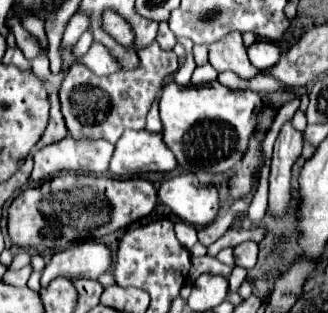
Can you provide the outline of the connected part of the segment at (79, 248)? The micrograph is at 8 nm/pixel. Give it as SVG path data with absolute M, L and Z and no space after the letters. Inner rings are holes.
M78 242L70 248L56 252L42 272L42 286L48 286L54 278L98 278L112 268L112 254L108 246L100 242ZM64 272L64 274L62 274Z

